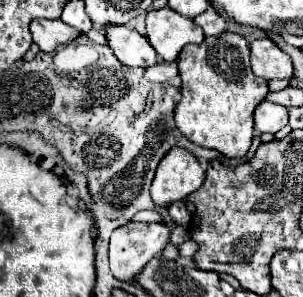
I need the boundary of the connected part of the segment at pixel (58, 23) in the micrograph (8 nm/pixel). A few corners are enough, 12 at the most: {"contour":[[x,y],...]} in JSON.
{"contour":[[32,20],[30,32],[42,52],[70,44],[80,32],[62,20]]}

